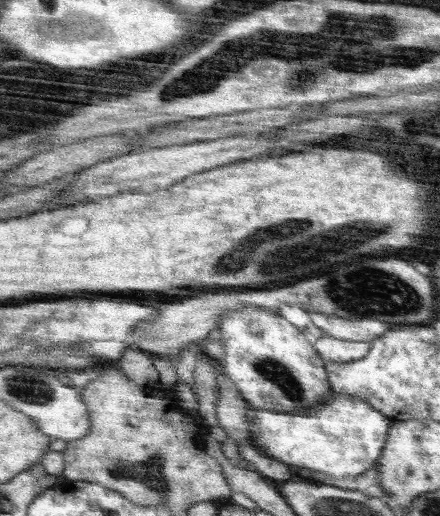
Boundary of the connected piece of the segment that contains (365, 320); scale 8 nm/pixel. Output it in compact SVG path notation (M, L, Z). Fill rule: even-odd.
M308 311L307 313L311 317L311 324L321 329L323 334L341 340L371 342L390 330L388 325L375 320L375 318L363 317L356 320L344 320L328 318L321 314L315 315Z

